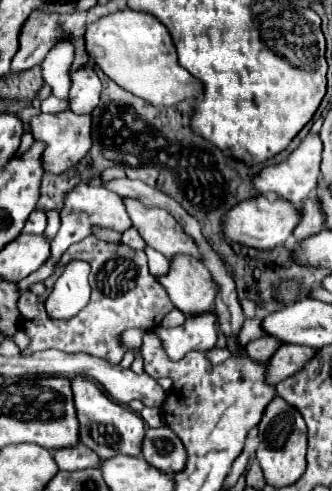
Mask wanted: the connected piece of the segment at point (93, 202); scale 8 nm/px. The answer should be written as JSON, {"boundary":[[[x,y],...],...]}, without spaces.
{"boundary":[[[76,184],[76,186],[66,194],[66,198],[64,198],[64,202],[62,202],[60,220],[62,220],[62,226],[60,226],[58,234],[56,234],[54,240],[52,240],[52,256],[50,256],[50,260],[48,260],[36,274],[32,274],[32,276],[28,276],[28,278],[24,278],[24,280],[18,282],[20,292],[26,292],[32,282],[42,282],[44,278],[48,278],[48,276],[52,274],[54,264],[56,264],[58,258],[68,250],[68,246],[72,246],[72,244],[76,244],[76,242],[84,240],[86,236],[90,236],[94,226],[110,228],[110,230],[116,230],[116,232],[124,232],[124,230],[128,230],[128,228],[132,226],[132,222],[130,222],[126,210],[124,210],[122,198],[120,198],[116,192],[112,192],[112,190],[108,190],[108,188],[100,186],[100,184]]]}

